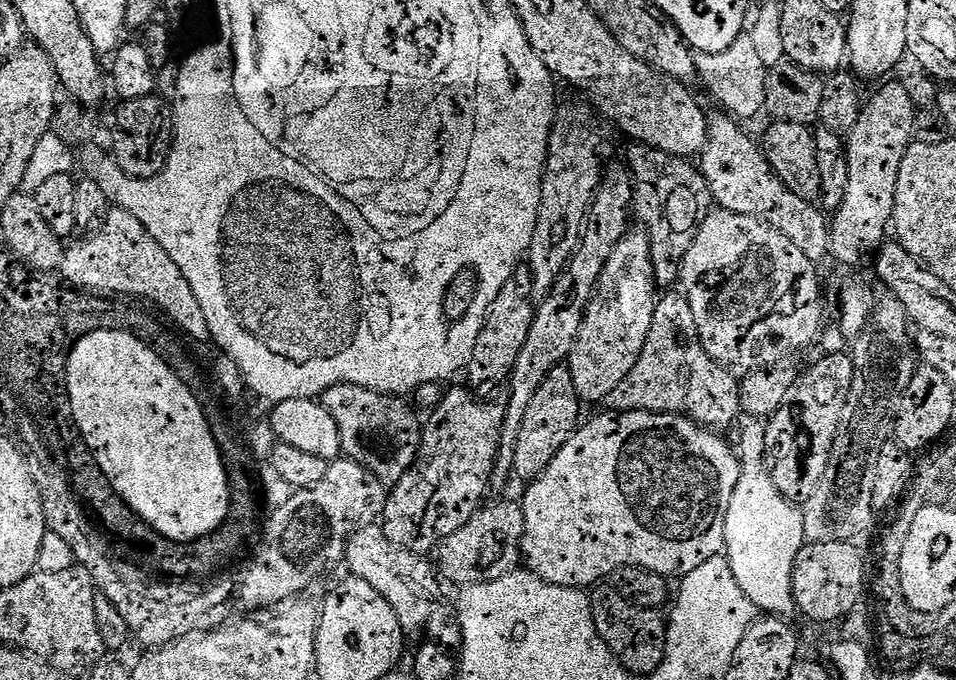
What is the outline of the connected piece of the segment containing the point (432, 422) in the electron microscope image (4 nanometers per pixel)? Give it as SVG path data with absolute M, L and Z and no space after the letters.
M461 386L461 388L452 388L450 390L448 388L443 393L439 404L431 409L430 414L432 414L432 417L426 420L420 433L420 455L416 457L416 463L411 472L407 472L398 483L391 485L390 491L388 492L388 501L384 503L382 527L386 538L390 538L390 542L394 542L394 546L402 546L402 550L410 550L417 554L431 553L440 541L445 540L450 534L454 534L454 530L458 530L471 516L475 516L481 505L485 503L484 495L490 492L494 466L496 465L498 450L500 449L502 426L504 425L505 405L503 403L492 403L496 402L485 402L483 399L473 396L467 387Z

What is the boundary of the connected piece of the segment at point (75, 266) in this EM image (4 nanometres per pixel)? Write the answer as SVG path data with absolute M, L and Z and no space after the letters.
M113 207L103 228L84 239L88 240L80 240L72 245L69 243L65 247L58 269L61 277L76 280L85 290L151 302L167 315L185 337L209 339L206 314L202 314L202 306L198 306L198 298L194 298L190 282L186 282L174 258L170 258L170 254L158 246L156 239L148 233L146 226L142 226L142 222L138 222L138 218L134 218L134 214L125 208Z

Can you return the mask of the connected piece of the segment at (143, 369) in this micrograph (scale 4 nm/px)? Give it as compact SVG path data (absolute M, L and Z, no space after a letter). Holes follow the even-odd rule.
M101 332L84 340L72 357L71 389L76 418L92 448L97 451L101 465L110 472L110 479L117 484L116 488L135 505L139 519L158 529L158 537L176 540L172 542L184 546L209 536L211 532L217 532L224 525L232 506L232 491L228 488L223 455L210 430L204 409L192 391L180 381L178 374L174 374L170 365L160 364L152 352L140 348L136 340L128 340L128 336ZM158 422L162 422L162 426L168 424L172 430L172 434L168 434L170 446L166 452L160 446L158 452L122 450L124 444L130 442L132 432L134 436L162 434L162 430L158 430L162 428Z

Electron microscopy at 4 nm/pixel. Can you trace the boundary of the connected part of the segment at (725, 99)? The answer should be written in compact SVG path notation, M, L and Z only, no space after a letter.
M748 34L740 35L734 46L726 50L707 53L698 64L698 76L702 84L712 91L713 98L724 107L721 109L740 122L765 111L769 71L769 65L764 65L764 56L760 53L759 46L748 37Z

